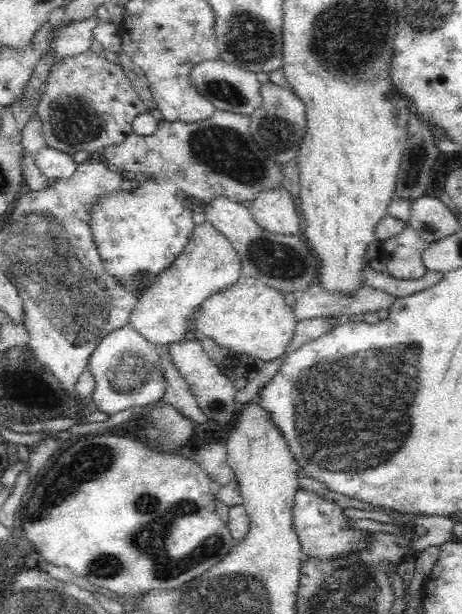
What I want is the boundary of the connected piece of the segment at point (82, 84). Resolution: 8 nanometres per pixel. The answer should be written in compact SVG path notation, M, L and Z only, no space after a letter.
M91 51L61 59L52 67L43 88L42 98L36 107L46 145L70 156L78 151L103 152L104 147L123 143L133 133L131 130L133 119L149 111L150 109L134 91L124 69Z

